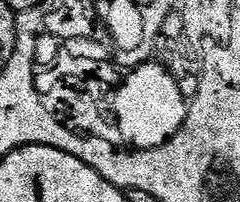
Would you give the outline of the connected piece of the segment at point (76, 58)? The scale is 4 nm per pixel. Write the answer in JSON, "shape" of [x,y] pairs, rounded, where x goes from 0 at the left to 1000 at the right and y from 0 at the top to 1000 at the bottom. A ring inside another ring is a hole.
{"shape":[[[358,183],[288,193],[258,213],[246,287],[233,307],[242,391],[204,455],[175,480],[188,550],[221,564],[238,604],[254,604],[263,644],[338,693],[400,698],[413,713],[471,728],[471,748],[513,752],[529,738],[508,663],[475,579],[475,545],[429,485],[483,441],[496,406],[483,337],[438,297],[379,287],[363,262],[383,203]]]}

